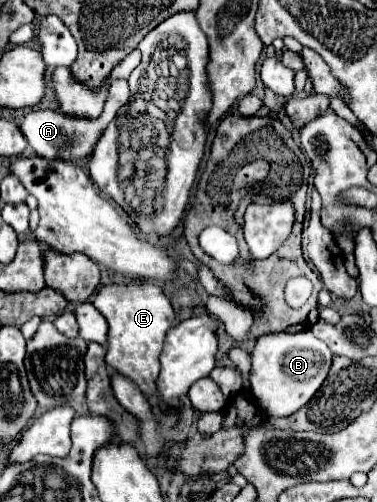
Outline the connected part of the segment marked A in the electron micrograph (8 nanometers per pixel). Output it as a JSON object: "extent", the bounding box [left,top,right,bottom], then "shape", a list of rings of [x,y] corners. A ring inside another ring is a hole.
{"extent":[20,79,130,163],"shape":[[[114,79],[112,89],[108,89],[108,99],[104,103],[104,111],[96,121],[64,117],[60,111],[30,111],[28,115],[24,115],[20,119],[20,129],[22,129],[24,137],[26,137],[26,141],[32,145],[34,153],[38,153],[38,155],[42,155],[46,159],[56,159],[56,157],[68,159],[68,161],[80,159],[80,163],[82,163],[82,161],[86,161],[88,153],[92,151],[92,145],[98,141],[104,127],[114,119],[118,109],[128,103],[128,99],[130,99],[128,81],[126,79]]]}

